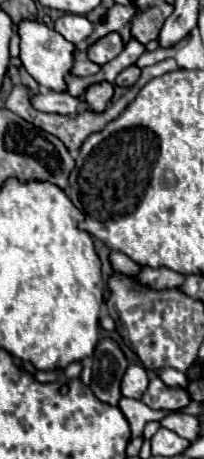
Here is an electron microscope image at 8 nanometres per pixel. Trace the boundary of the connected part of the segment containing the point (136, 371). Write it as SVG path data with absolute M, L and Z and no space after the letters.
M130 365L126 369L126 375L122 377L122 395L124 397L132 397L132 399L140 399L142 393L148 387L148 373L144 367L140 365Z

